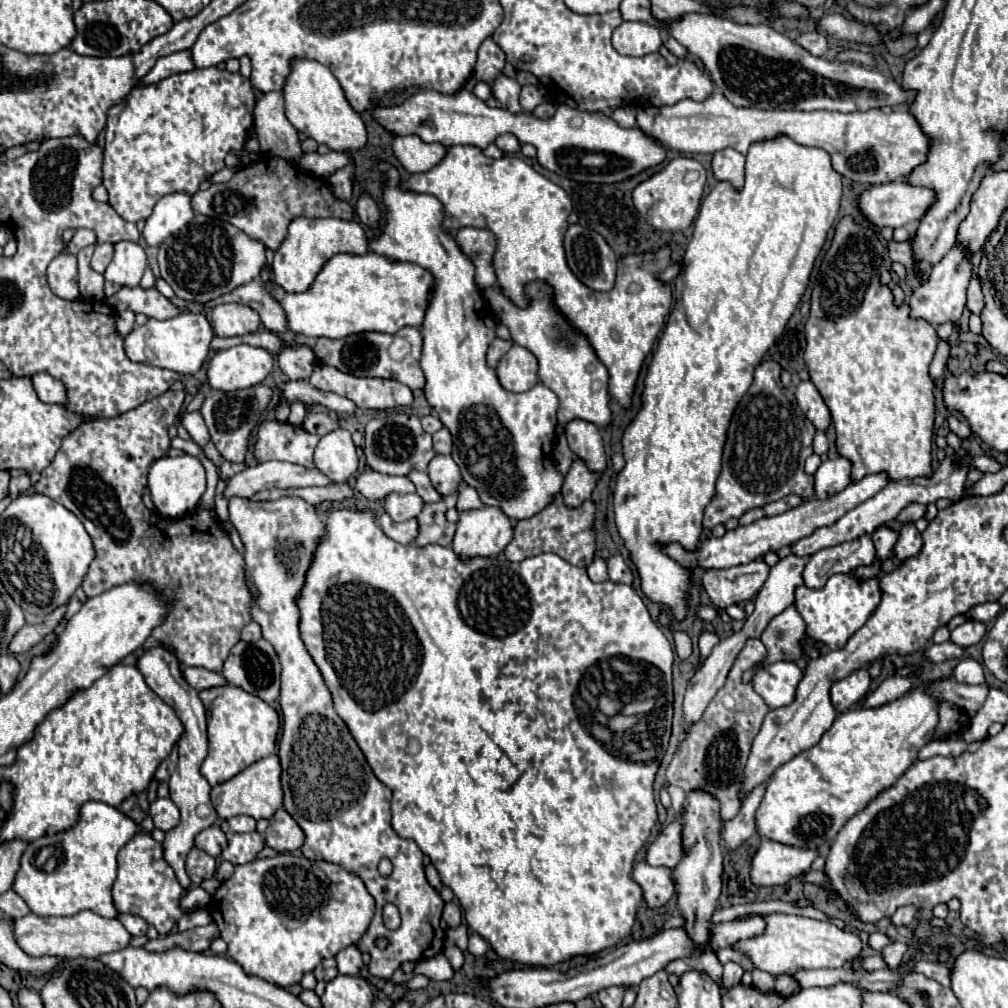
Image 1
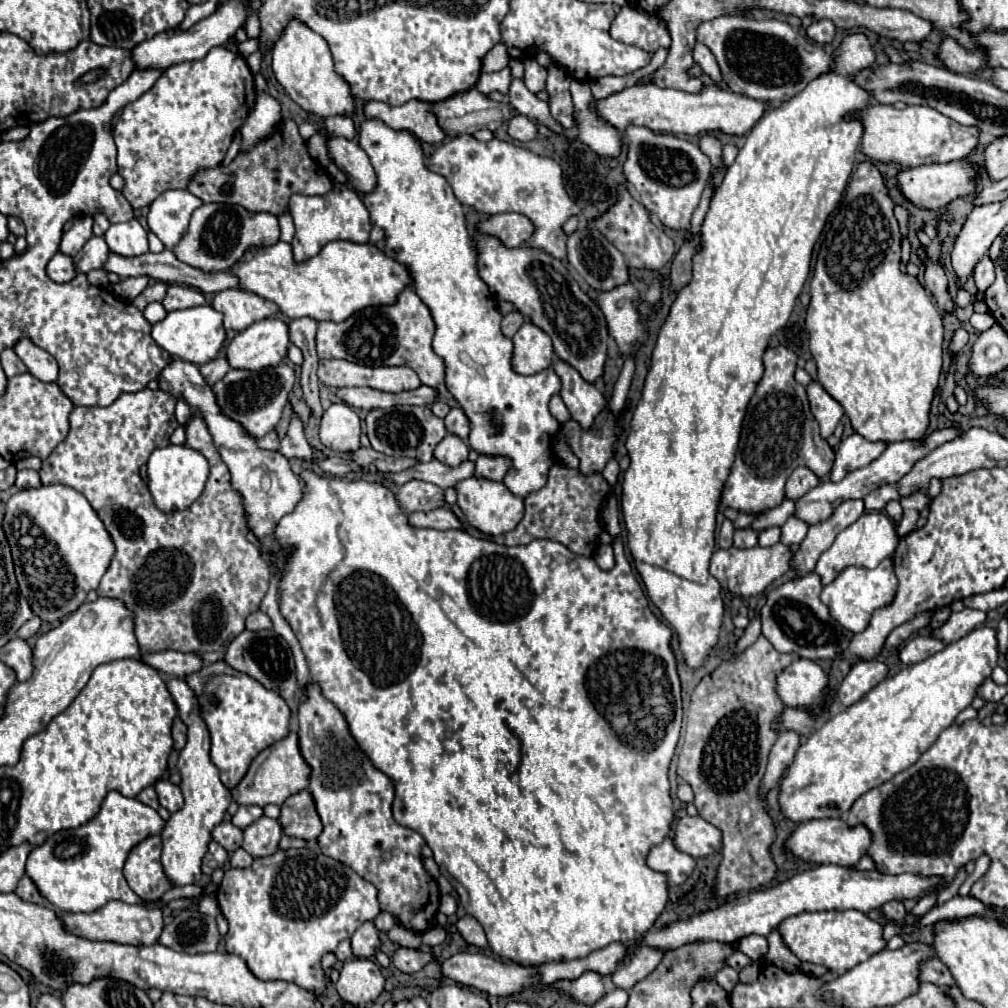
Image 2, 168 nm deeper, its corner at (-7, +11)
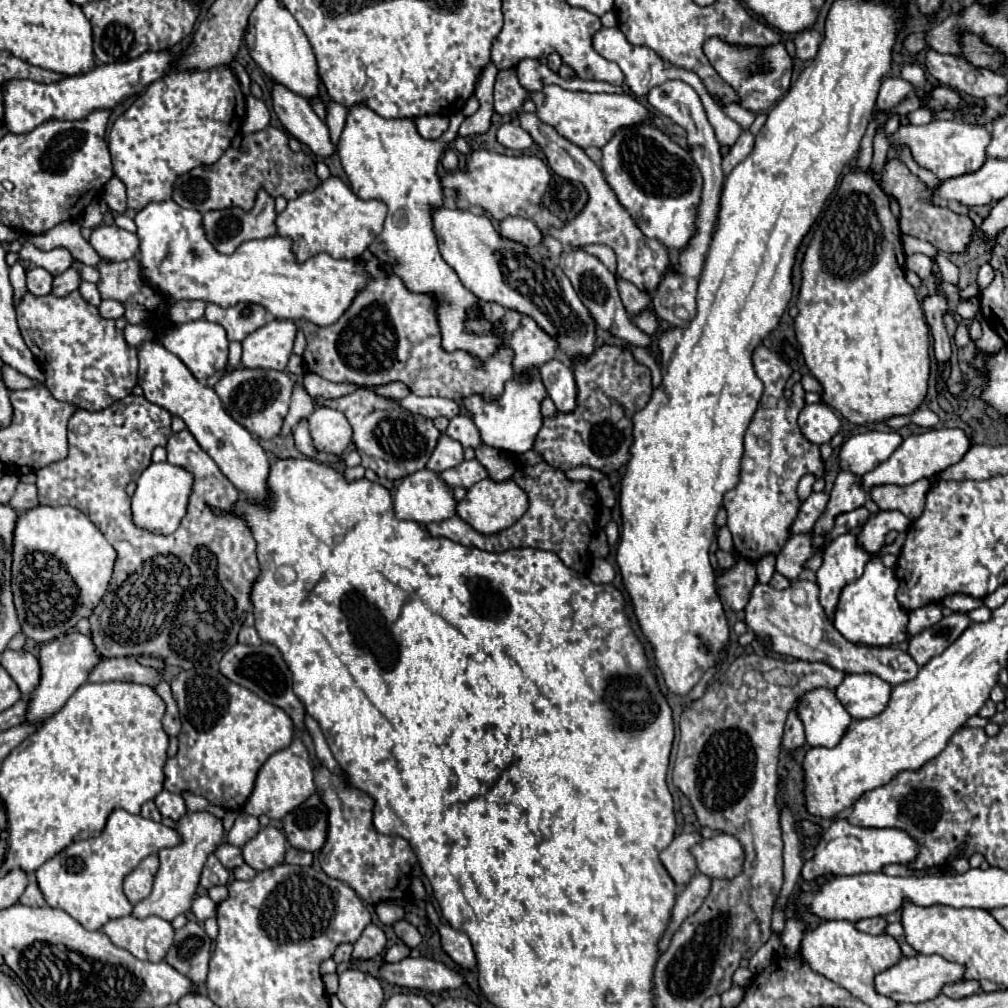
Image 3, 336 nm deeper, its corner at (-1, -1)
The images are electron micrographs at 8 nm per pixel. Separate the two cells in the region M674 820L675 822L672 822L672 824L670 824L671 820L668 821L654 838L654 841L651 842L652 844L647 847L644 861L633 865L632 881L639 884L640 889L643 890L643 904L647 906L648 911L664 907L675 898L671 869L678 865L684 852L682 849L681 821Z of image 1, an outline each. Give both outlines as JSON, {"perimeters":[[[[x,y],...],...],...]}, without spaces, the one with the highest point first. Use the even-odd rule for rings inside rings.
{"perimeters":[[[[668,821],[654,838],[650,846],[647,847],[644,861],[650,866],[673,869],[680,862],[682,855],[681,821]]],[[[645,861],[633,865],[632,881],[643,890],[643,904],[647,910],[659,909],[675,898],[671,869],[664,866],[650,866]]]]}

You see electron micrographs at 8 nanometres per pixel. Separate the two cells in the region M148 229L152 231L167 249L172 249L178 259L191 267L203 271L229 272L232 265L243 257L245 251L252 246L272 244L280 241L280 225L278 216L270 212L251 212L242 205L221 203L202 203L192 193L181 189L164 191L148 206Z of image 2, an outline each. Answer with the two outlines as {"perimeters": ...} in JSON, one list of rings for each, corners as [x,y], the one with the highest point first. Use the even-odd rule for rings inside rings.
{"perimeters":[[[[168,189],[148,206],[148,229],[173,250],[186,235],[193,212],[201,205],[202,201],[189,191]]],[[[202,203],[193,212],[186,235],[173,251],[178,259],[203,271],[229,272],[232,265],[252,246],[280,241],[278,216],[270,212],[251,212],[242,205]]]]}

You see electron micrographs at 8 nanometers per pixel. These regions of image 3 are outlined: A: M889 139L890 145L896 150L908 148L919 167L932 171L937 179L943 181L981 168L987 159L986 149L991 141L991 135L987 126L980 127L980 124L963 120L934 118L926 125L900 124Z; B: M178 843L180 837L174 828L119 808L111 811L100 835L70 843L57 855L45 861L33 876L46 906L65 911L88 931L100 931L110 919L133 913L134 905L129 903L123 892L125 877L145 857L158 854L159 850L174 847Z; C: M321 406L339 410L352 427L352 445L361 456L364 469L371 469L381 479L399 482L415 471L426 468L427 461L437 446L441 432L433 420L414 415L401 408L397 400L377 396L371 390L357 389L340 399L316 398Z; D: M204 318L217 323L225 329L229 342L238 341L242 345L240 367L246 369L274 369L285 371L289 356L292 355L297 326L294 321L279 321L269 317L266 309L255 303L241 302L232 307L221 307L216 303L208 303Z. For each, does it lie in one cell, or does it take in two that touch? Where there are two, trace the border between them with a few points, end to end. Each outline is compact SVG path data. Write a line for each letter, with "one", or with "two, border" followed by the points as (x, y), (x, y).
A: one
B: one
C: one
D: two, border (269, 317), (266, 323), (250, 332), (240, 342)

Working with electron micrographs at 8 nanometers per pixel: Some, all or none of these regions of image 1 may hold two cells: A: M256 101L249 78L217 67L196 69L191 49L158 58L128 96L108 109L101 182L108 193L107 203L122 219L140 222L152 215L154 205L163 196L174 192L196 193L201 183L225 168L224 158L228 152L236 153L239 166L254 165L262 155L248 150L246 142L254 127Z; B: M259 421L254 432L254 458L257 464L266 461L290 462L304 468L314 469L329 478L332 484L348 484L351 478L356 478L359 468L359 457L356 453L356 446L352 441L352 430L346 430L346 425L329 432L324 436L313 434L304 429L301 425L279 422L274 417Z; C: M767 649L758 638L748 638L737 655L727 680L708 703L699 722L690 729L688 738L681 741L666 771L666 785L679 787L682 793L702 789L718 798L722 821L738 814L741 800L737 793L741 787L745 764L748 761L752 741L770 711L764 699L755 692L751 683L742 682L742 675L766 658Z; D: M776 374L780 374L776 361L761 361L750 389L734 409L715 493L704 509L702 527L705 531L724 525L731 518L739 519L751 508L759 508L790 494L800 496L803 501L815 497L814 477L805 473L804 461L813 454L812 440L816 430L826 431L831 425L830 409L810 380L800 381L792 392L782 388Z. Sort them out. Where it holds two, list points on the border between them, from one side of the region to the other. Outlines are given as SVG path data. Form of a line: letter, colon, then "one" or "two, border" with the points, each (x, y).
A: two, border (195, 69), (172, 73), (153, 83), (140, 83)
B: two, border (321, 436), (312, 451), (312, 460), (315, 466)
C: one
D: two, border (793, 392), (792, 395), (799, 409), (816, 429)

